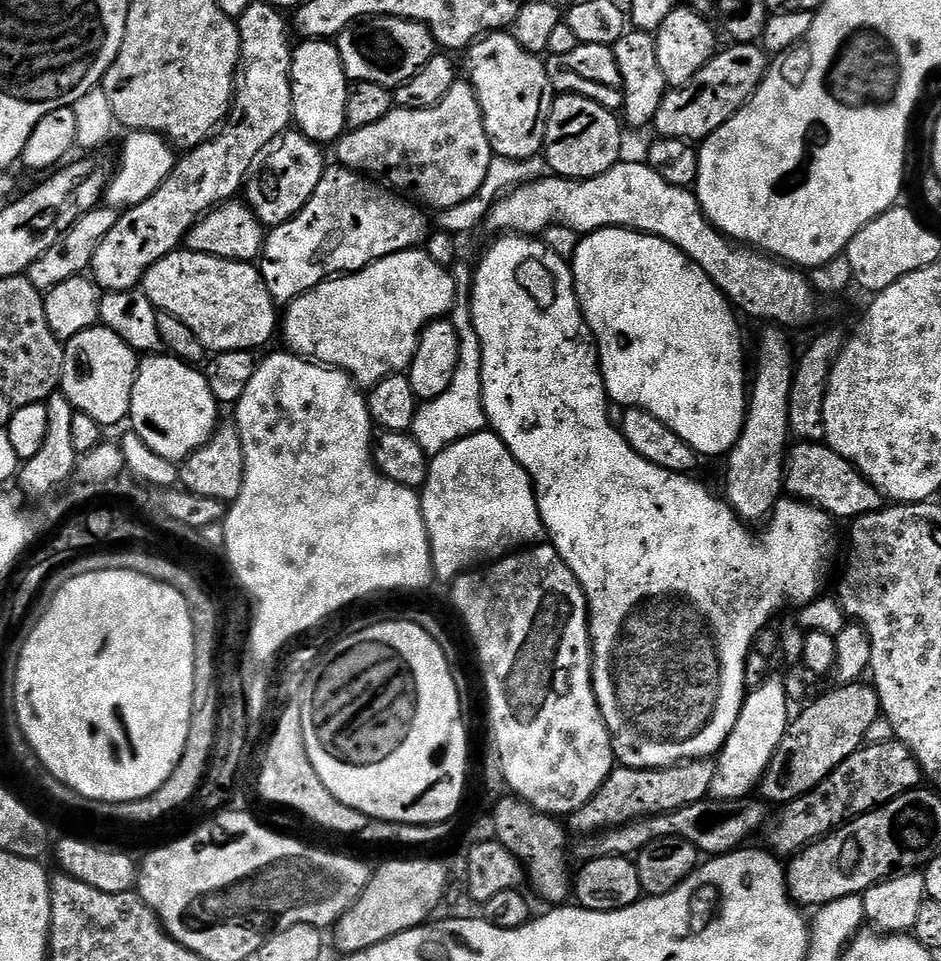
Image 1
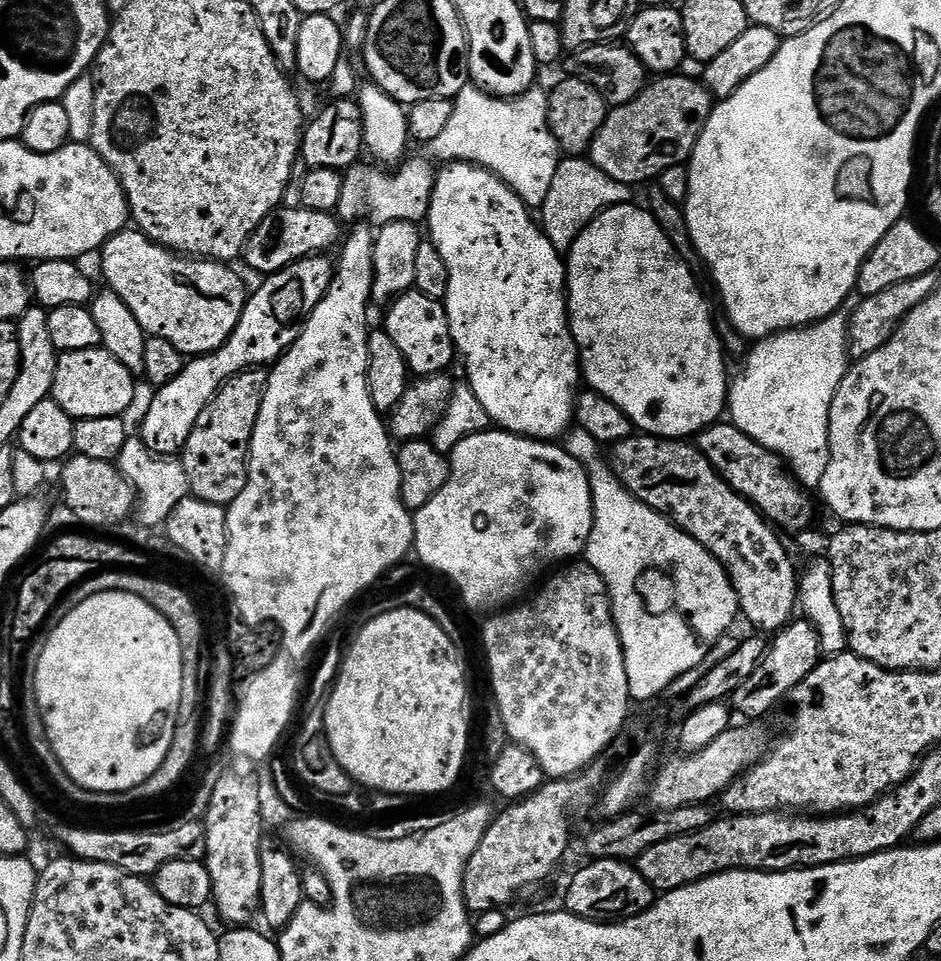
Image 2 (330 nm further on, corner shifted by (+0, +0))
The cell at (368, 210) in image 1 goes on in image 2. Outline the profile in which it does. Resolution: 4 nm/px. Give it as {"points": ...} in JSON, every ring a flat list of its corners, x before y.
{"points":[[324,254,308,256,280,272,271,273,265,279,268,281,249,295,242,318,228,341,218,350,189,359,174,382,166,382,155,389,156,397,149,402,144,412,144,425,138,432,139,439,150,451,170,457,183,453,186,438,190,438,190,430,194,430,194,422,198,422,198,414,202,414,204,407,231,376,271,366,288,351,300,336,302,322,311,316,314,306,322,302,332,287,334,264,328,258]]}

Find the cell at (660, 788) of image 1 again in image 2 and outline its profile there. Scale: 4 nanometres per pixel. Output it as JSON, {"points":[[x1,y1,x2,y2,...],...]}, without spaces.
{"points":[[805,618,793,619,792,623,786,625,781,632,775,633,774,643,762,658,758,670,754,670,754,674,750,674,750,678,746,678,746,682,742,682,742,686,738,686,738,690,732,692,730,697,731,707,739,715,741,712,742,715,748,716,744,718,760,718,756,716,766,715,779,700,783,701,788,693,794,690,794,686,798,686,816,669,816,665,820,663,821,659,818,630]]}

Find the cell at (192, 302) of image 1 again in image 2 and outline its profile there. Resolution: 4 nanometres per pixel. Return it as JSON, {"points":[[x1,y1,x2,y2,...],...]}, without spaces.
{"points":[[125,230,111,236,99,249,99,256,108,283,105,285,130,306,130,314,138,318,138,326,148,336,166,338,166,342,178,346,188,358,204,356,228,341,250,295,232,269,235,267,177,254,155,244,139,230]]}

